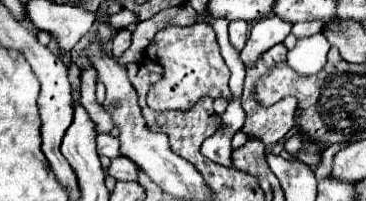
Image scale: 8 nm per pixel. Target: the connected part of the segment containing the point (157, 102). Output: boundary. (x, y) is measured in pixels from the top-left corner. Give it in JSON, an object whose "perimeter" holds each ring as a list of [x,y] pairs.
{"perimeter":[[[206,22],[192,26],[168,26],[160,30],[148,48],[150,60],[164,68],[164,78],[152,84],[146,102],[154,110],[188,110],[198,98],[230,98],[228,76],[230,70],[220,54],[216,32]]]}

